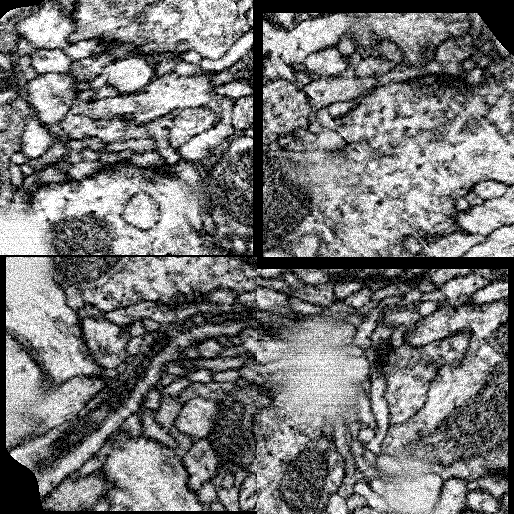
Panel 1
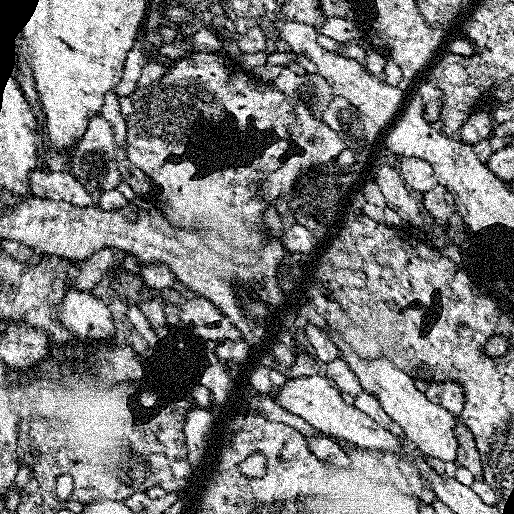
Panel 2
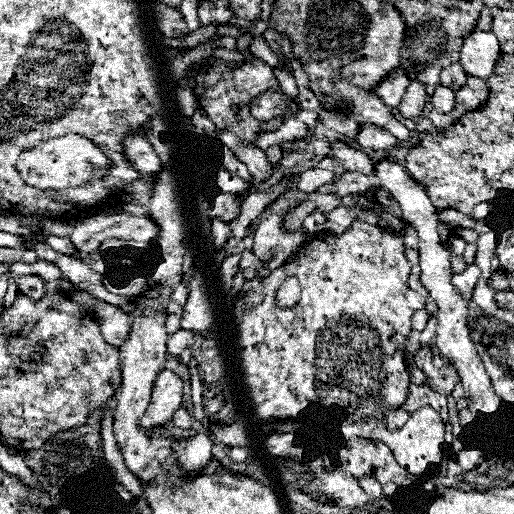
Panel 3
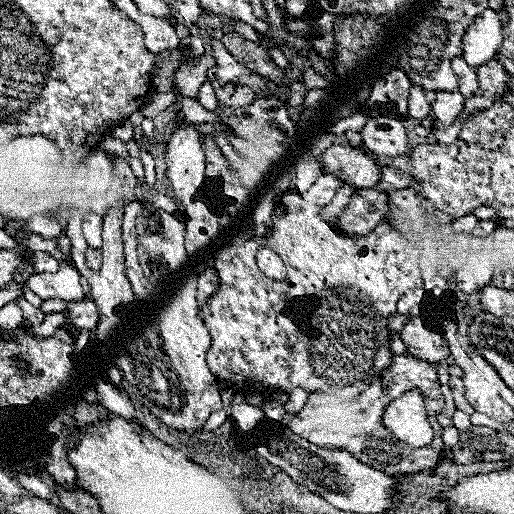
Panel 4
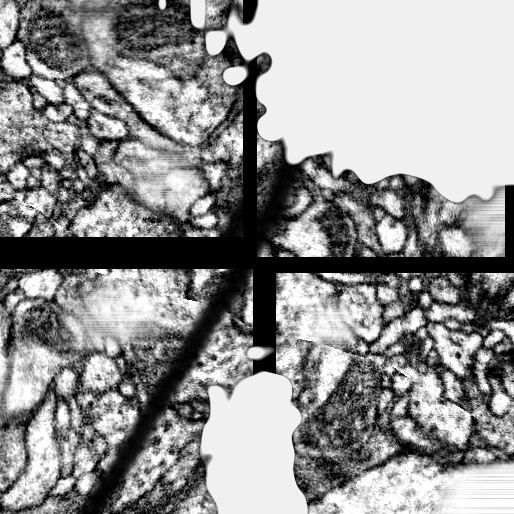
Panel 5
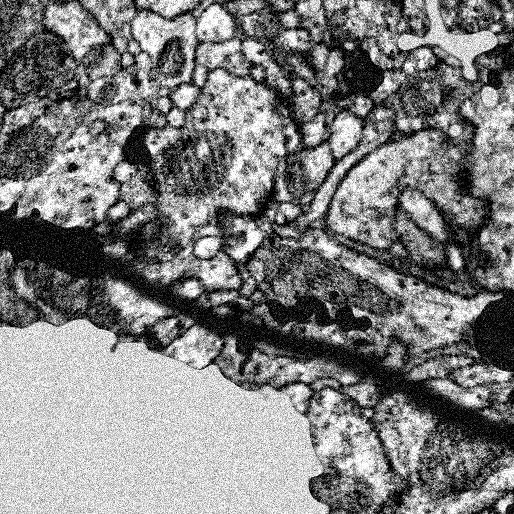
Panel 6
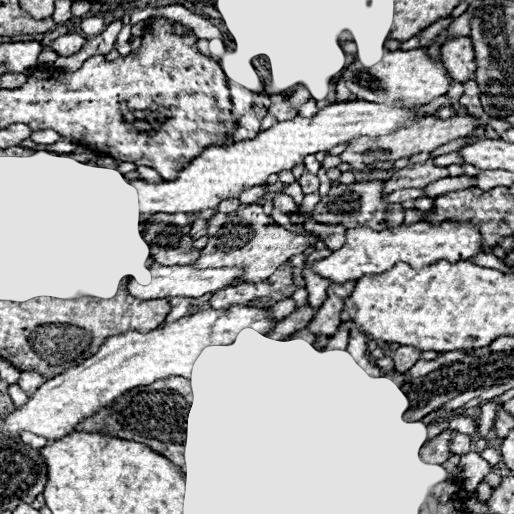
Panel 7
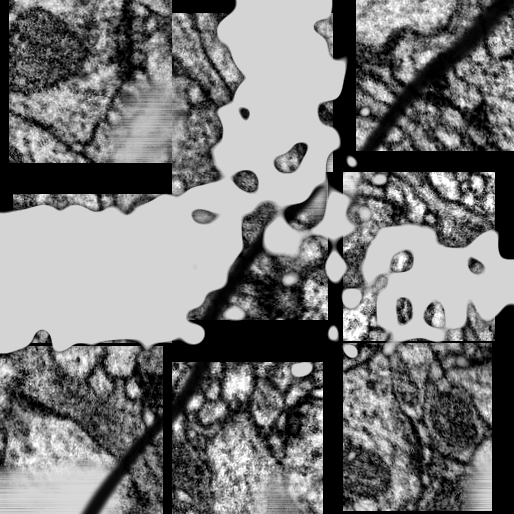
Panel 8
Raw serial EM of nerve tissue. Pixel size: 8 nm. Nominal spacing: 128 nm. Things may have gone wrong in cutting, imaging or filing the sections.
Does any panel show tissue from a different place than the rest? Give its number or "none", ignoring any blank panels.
7

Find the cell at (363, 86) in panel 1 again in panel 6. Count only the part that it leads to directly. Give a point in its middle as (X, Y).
(300, 177)

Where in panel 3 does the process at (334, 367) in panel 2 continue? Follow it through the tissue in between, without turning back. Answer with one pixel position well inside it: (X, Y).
(76, 53)

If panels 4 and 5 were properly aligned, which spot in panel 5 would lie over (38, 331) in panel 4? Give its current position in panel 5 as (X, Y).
(474, 347)

